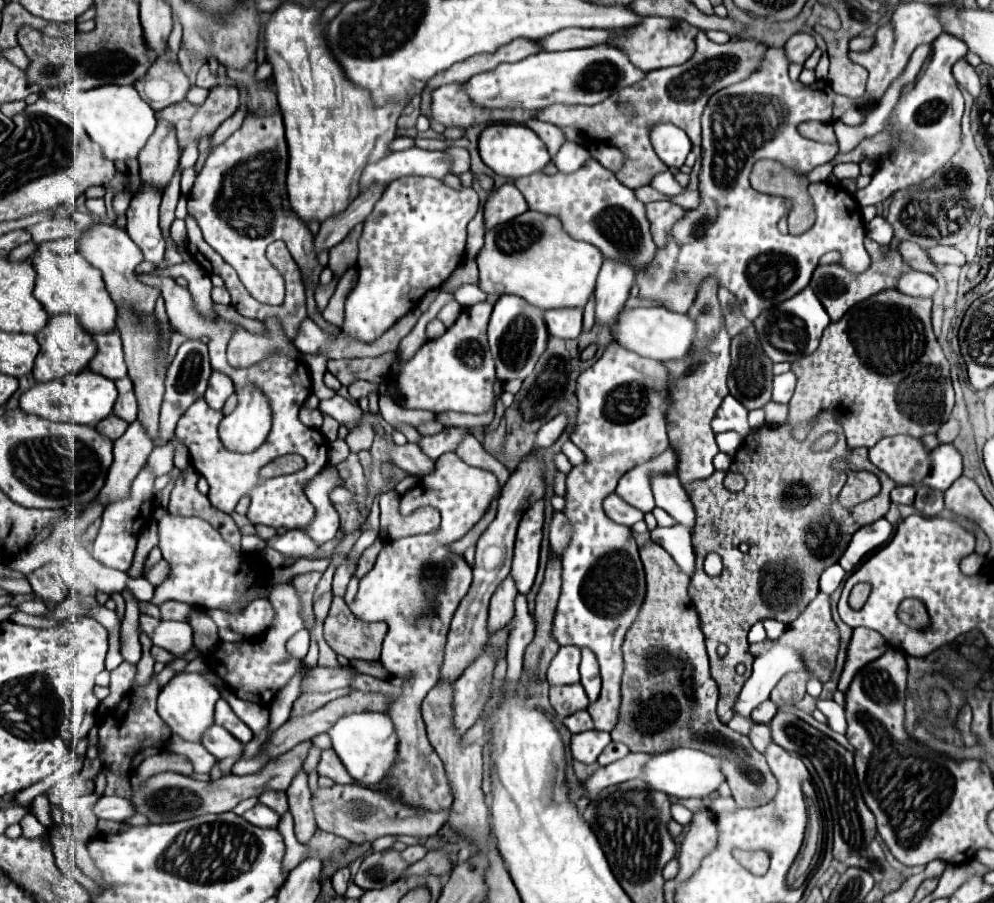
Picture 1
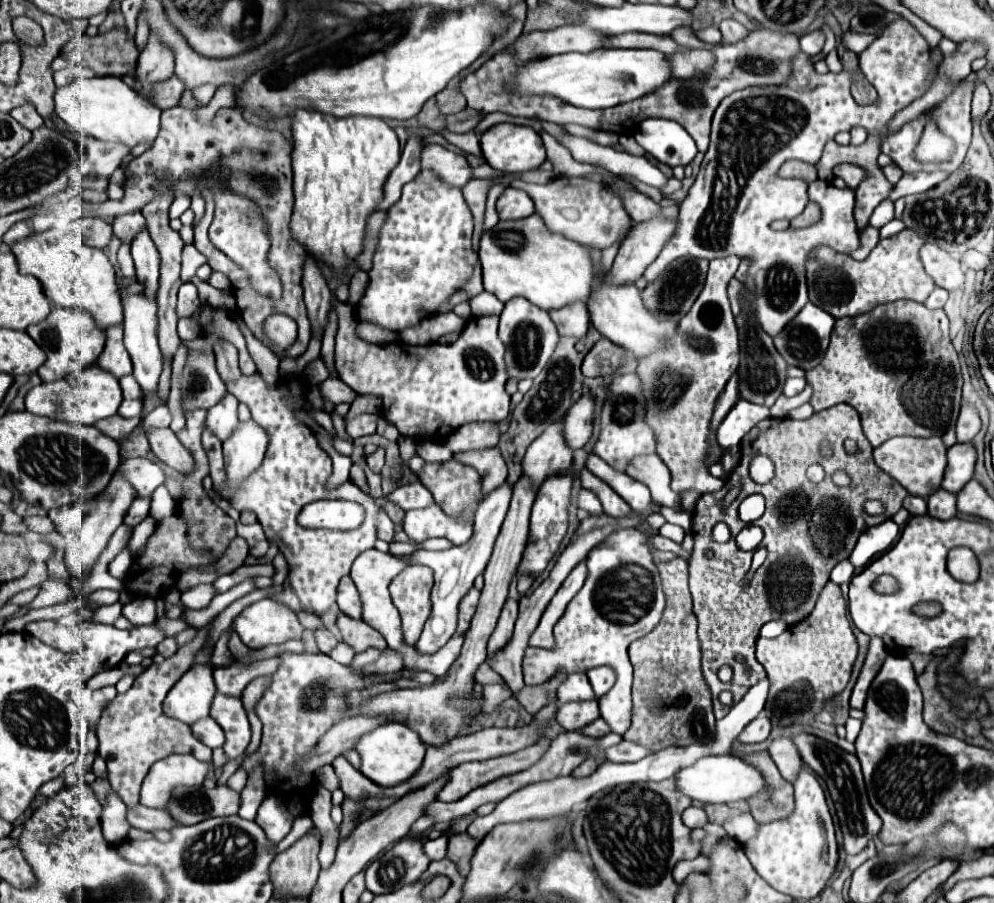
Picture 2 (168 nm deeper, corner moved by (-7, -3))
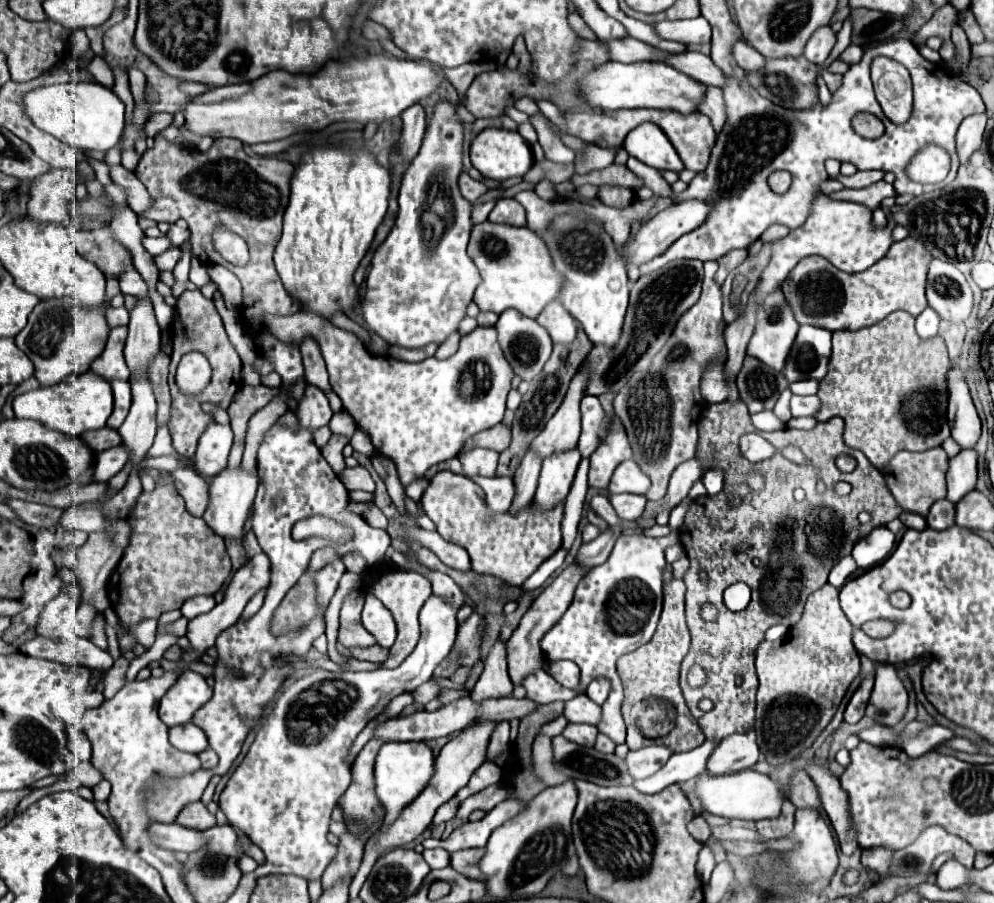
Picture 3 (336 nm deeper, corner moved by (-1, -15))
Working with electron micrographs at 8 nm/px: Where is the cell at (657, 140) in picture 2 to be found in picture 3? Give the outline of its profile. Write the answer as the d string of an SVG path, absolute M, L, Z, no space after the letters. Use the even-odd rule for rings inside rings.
M652 122L636 126L624 140L624 148L630 156L656 170L684 170L680 156L674 152L668 136Z

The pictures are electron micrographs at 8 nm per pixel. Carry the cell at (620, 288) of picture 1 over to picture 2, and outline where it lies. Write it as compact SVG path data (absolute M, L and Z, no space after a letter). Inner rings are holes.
M652 220L652 224L636 224L636 232L624 240L614 260L610 278L614 286L634 284L648 264L656 260L664 240L672 236L672 228L676 228L676 220Z

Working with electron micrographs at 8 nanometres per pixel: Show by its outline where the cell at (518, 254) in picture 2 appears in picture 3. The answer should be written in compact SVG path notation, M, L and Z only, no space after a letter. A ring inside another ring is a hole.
M494 222L474 224L468 242L468 256L482 276L482 284L474 292L474 302L480 310L500 314L502 310L516 308L524 316L536 318L542 308L558 296L562 286L562 276L554 272L544 240L526 226L516 228Z

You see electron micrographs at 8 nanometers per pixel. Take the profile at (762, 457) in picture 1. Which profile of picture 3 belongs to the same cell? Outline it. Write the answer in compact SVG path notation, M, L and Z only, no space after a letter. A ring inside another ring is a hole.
M740 398L736 402L720 402L706 408L698 422L696 460L702 462L704 470L722 470L724 488L716 496L696 498L680 526L680 542L690 558L690 570L686 572L684 582L688 588L686 622L692 634L692 646L680 670L680 688L692 716L710 742L718 742L730 732L754 730L754 692L758 690L754 654L758 644L764 640L766 630L774 624L794 626L802 616L806 598L828 582L830 568L842 556L852 552L856 540L870 534L872 528L898 518L902 512L890 494L882 472L874 468L862 452L844 448L842 418L818 422L816 428L808 432L790 428L782 432L758 432L776 448L784 448L788 444L798 446L810 466L796 466L782 454L774 454L758 464L748 462L738 448L738 438L746 432L758 430L752 426L748 408ZM840 454L856 458L858 464L854 472L844 474L836 468L834 460ZM752 470L764 474L762 492L754 492L748 484L744 484L744 476ZM840 480L852 484L852 492L844 498L834 492L834 484ZM818 482L826 488L822 494L816 488ZM796 488L806 490L806 498L802 502L794 500ZM728 492L740 494L742 504L738 510L728 508ZM860 512L868 512L872 520L868 524L860 524L856 518ZM742 544L750 544L750 548L742 552ZM752 558L758 558L760 566L754 566ZM700 570L708 574L708 582L700 580ZM736 582L744 582L752 590L752 600L742 612L730 612L722 604L722 592ZM704 602L718 606L720 614L716 622L704 622L700 618L700 606ZM692 664L700 664L708 672L708 682L702 688L690 688L686 682L686 674ZM738 676L742 678L740 686L736 684ZM702 698L710 698L714 702L712 712L704 714L698 708Z

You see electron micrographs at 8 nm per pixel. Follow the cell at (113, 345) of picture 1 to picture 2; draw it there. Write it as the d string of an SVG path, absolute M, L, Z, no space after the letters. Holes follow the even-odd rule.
M122 326L106 328L106 346L96 364L116 378L132 374L132 360L122 344Z

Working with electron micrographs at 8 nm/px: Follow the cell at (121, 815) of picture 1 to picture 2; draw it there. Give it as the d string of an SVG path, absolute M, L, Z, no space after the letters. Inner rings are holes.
M136 804L132 808L128 808L126 812L126 820L132 828L140 828L146 832L152 830L170 830L174 826L178 826L166 810L156 810L156 808L146 808L142 804Z

